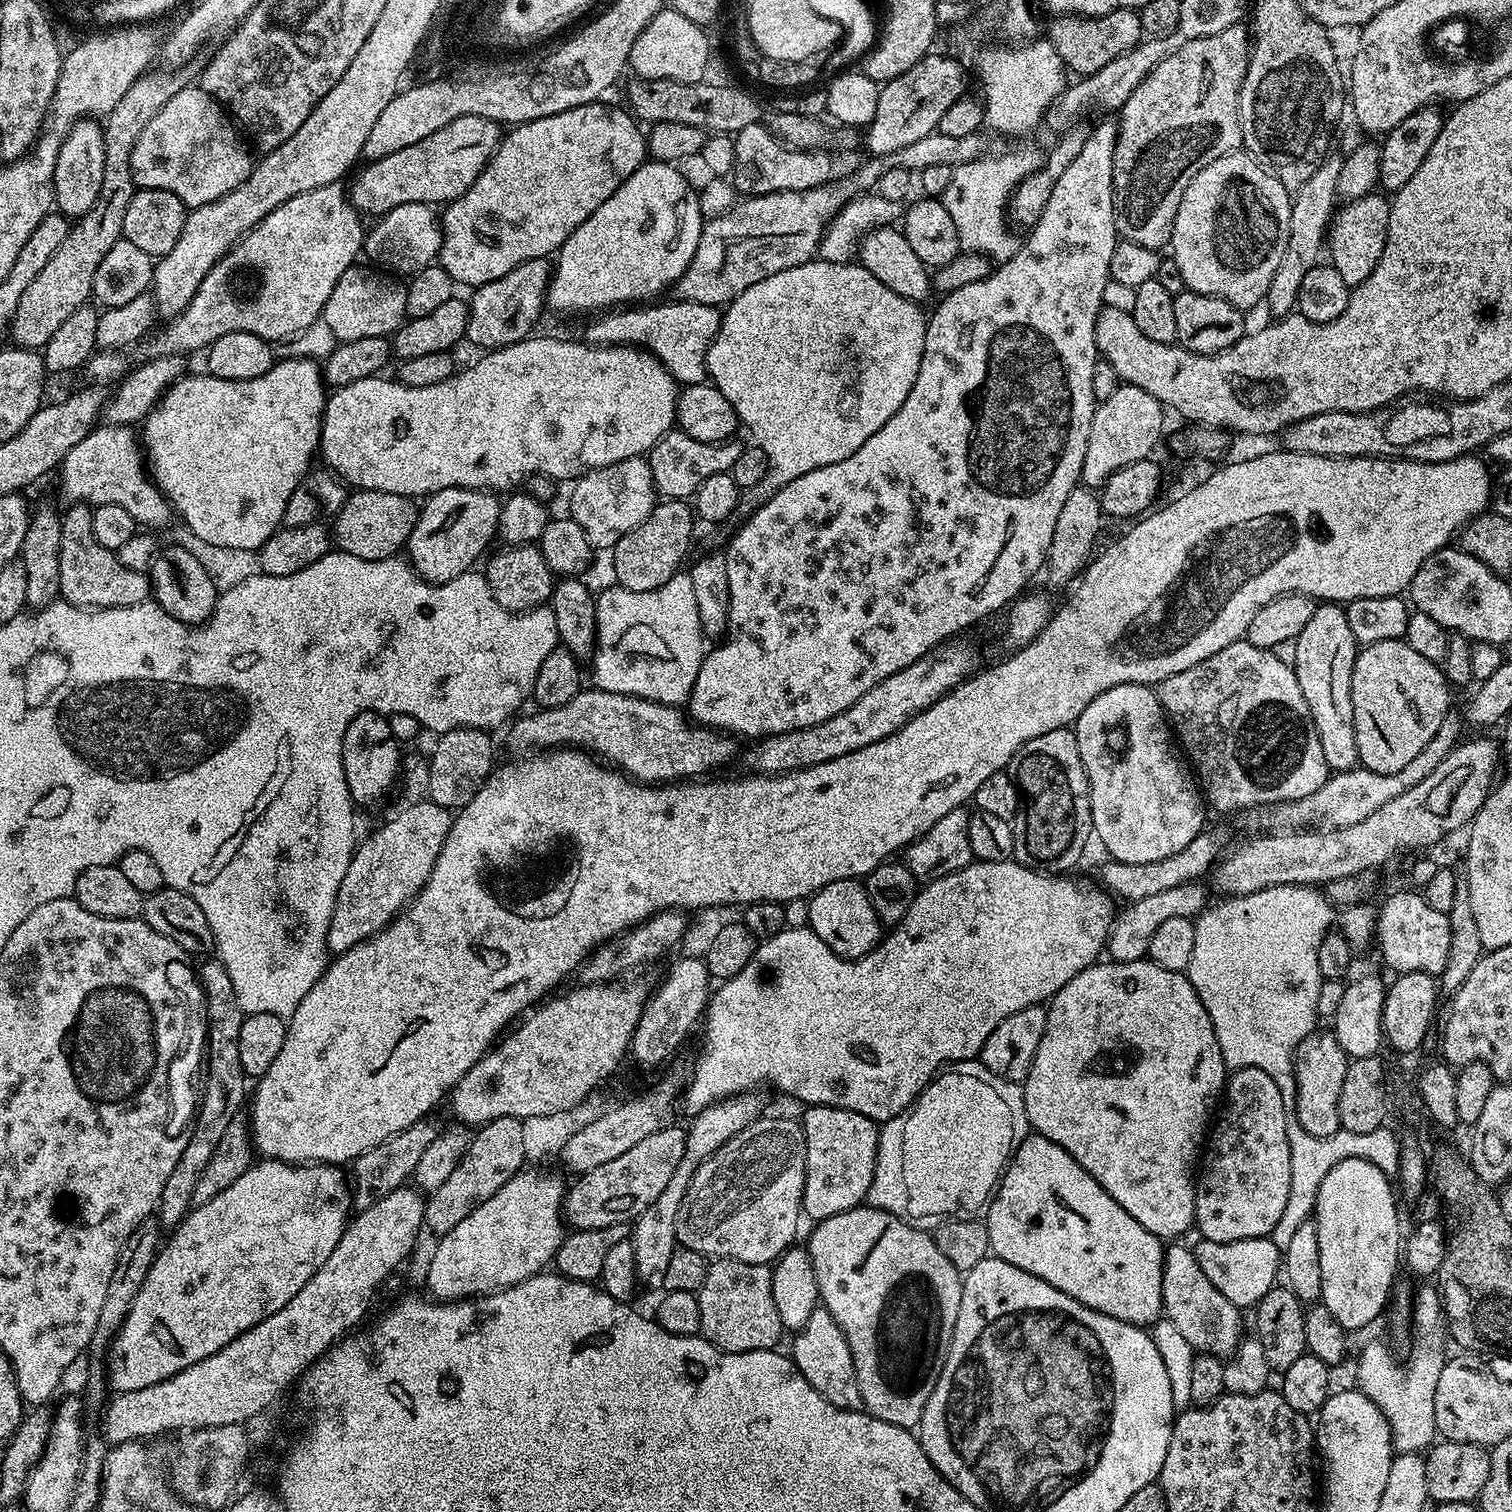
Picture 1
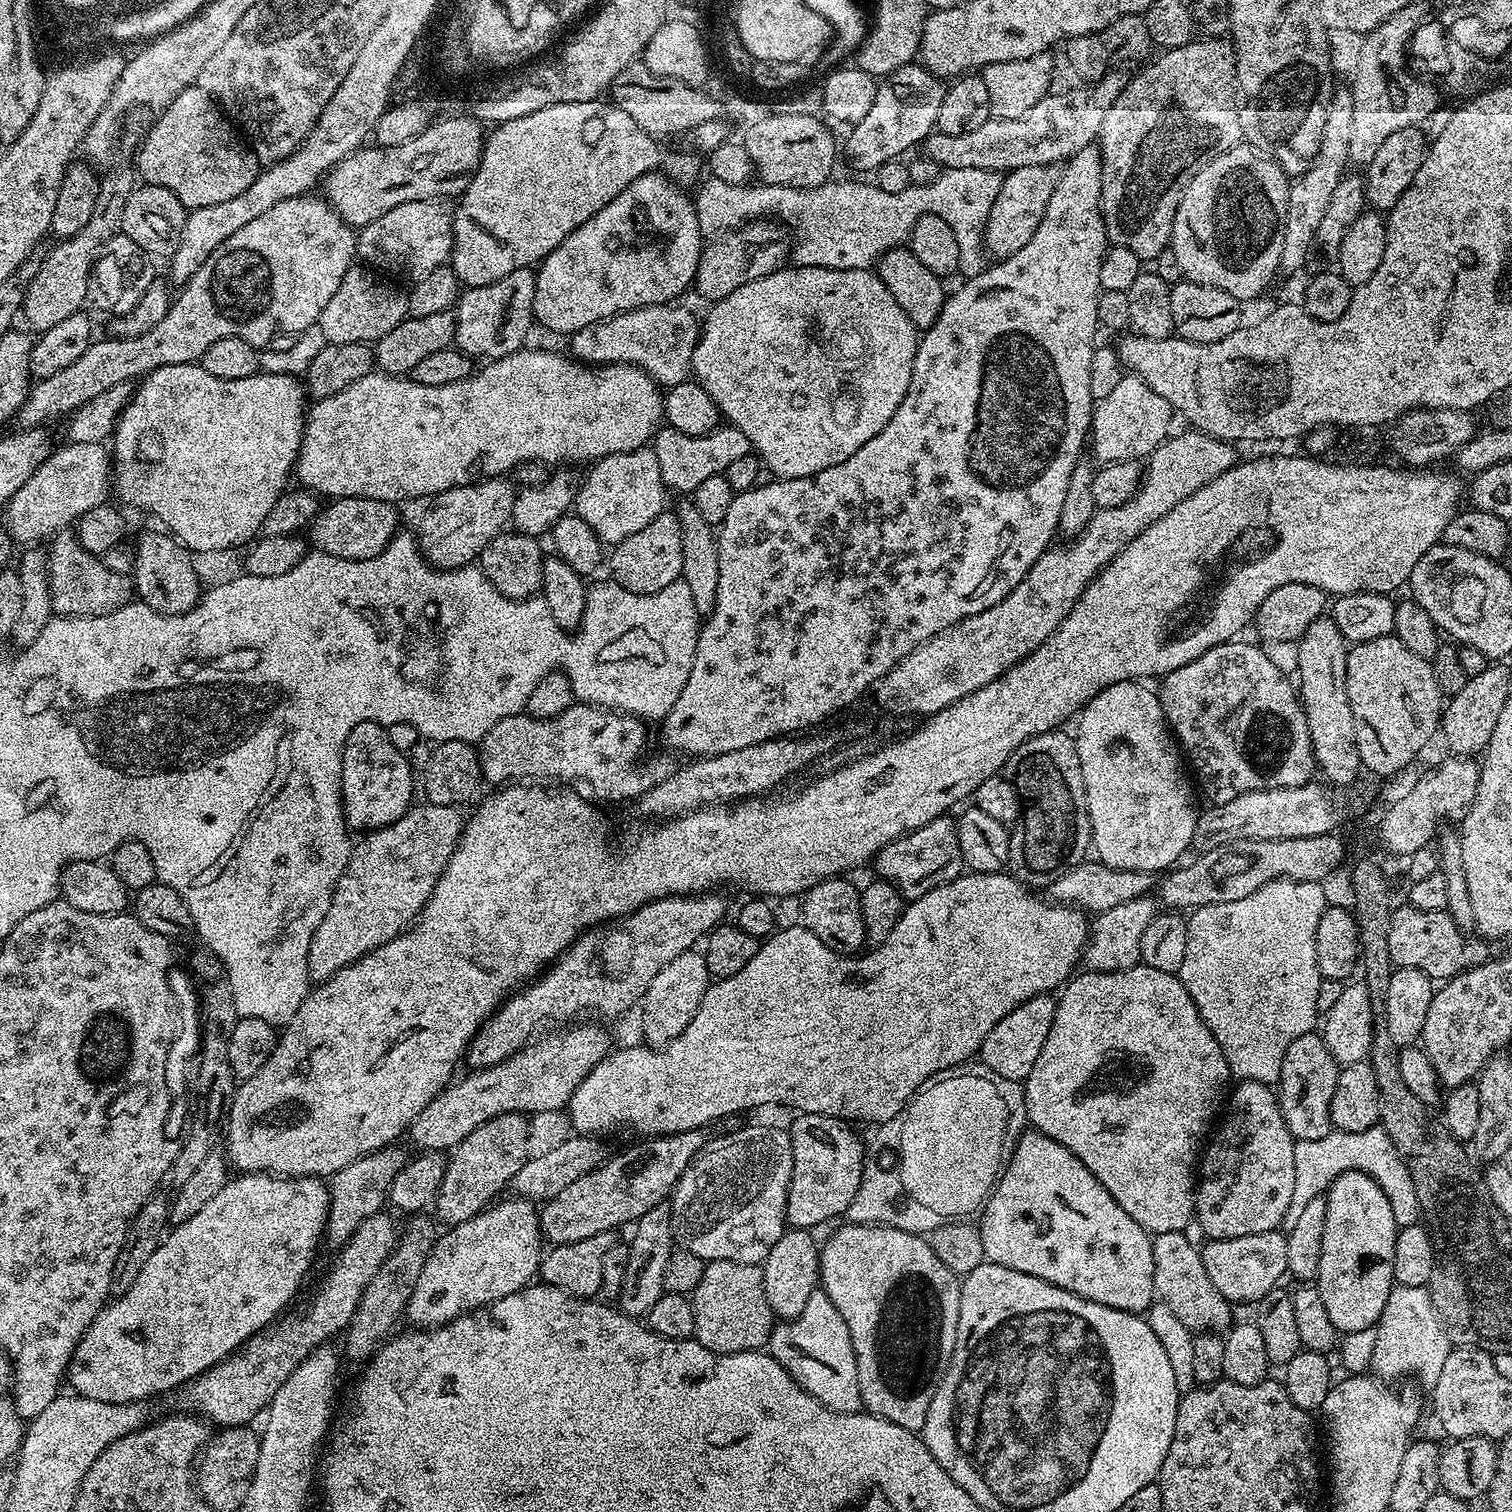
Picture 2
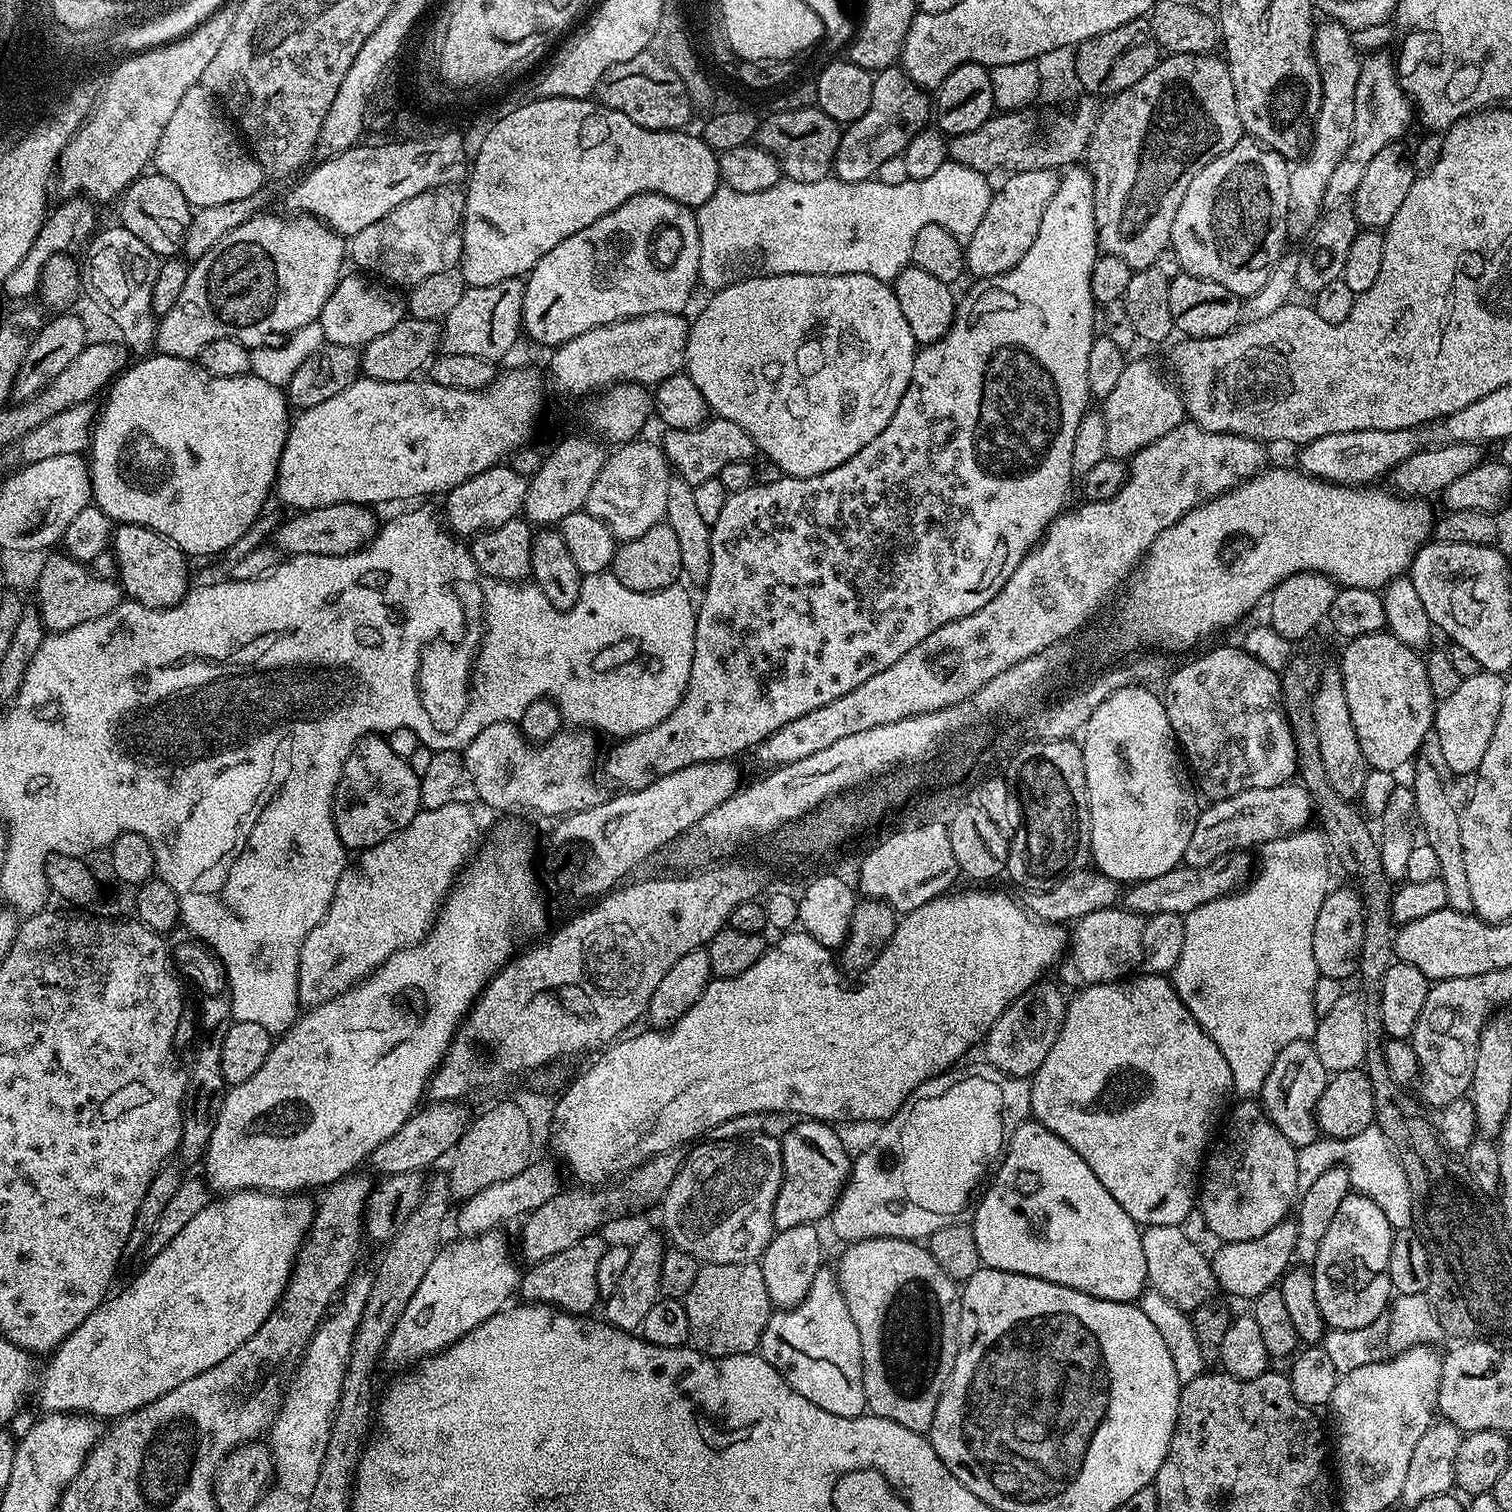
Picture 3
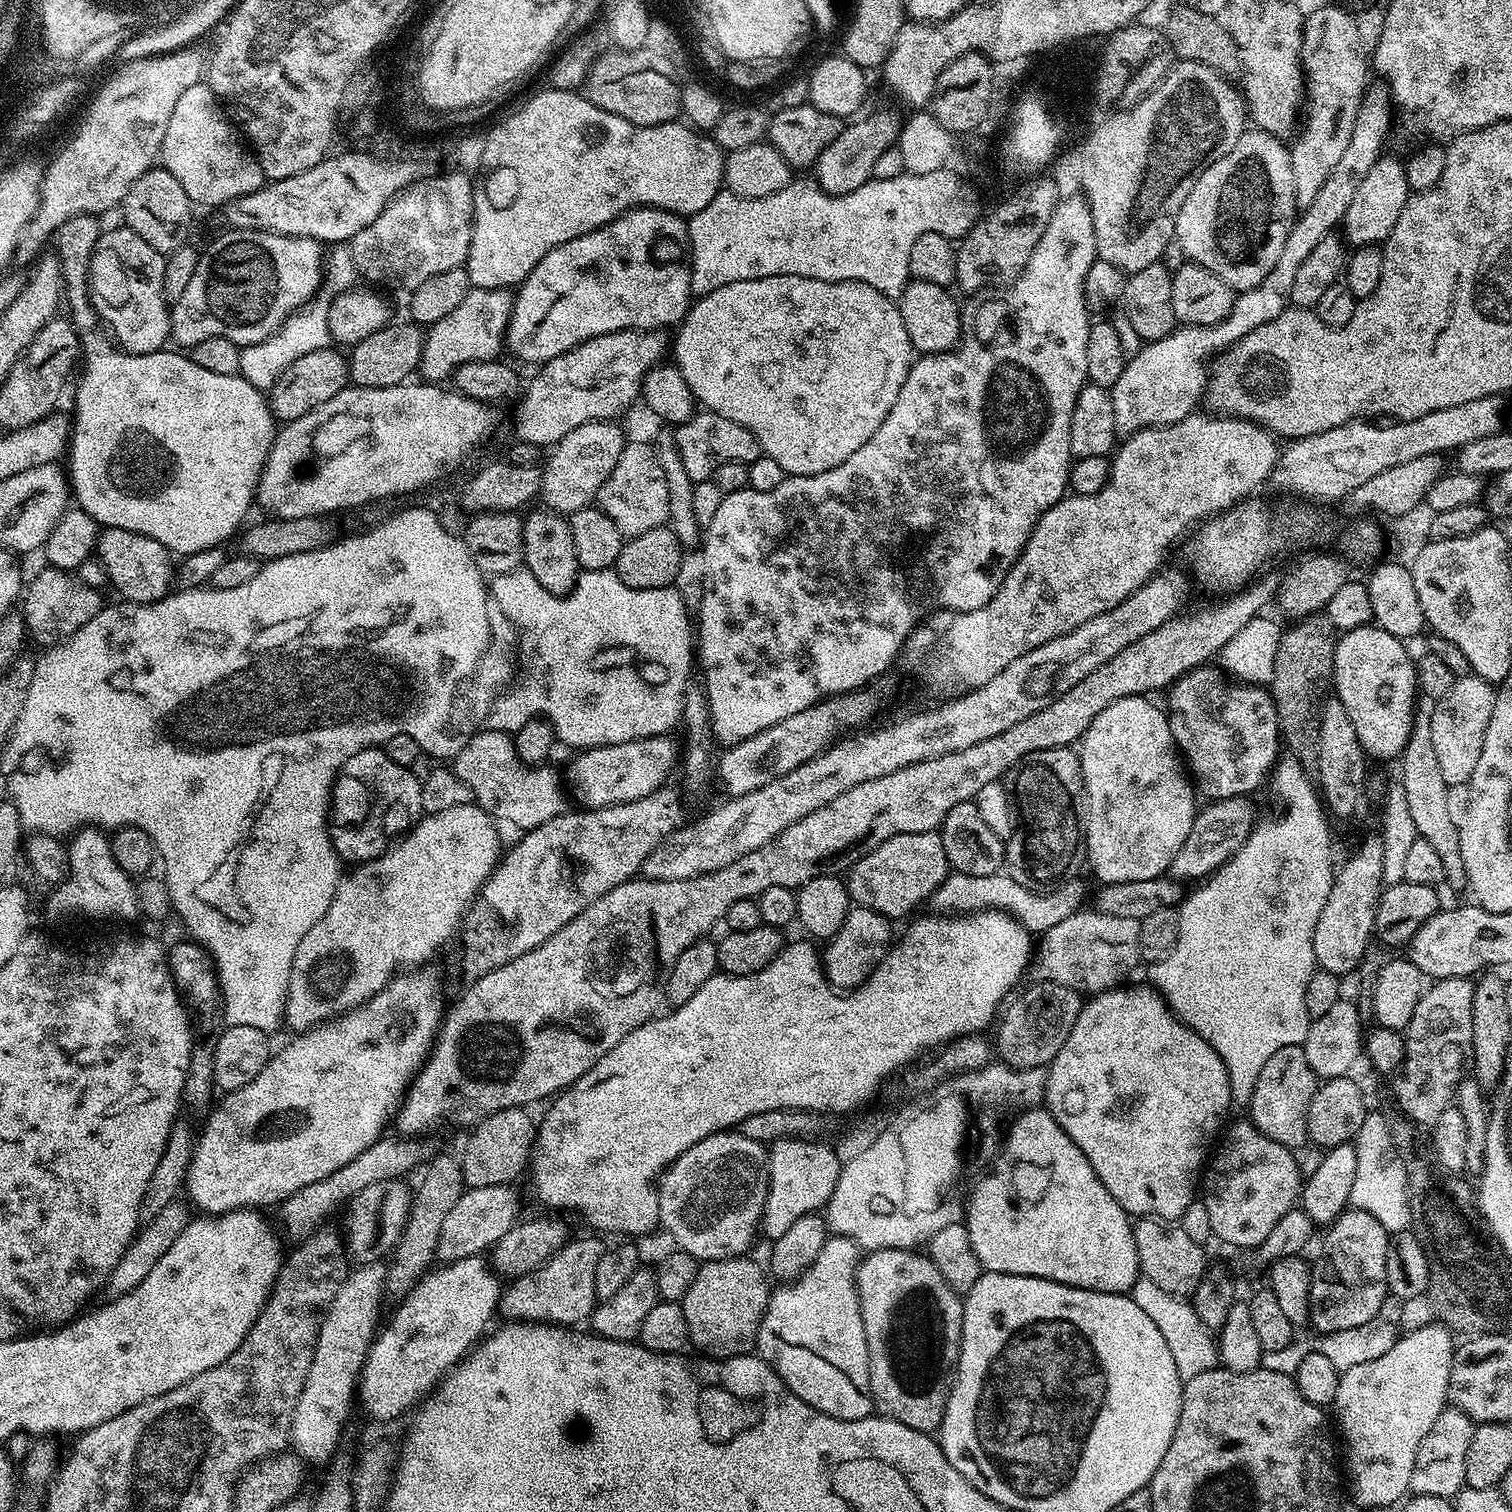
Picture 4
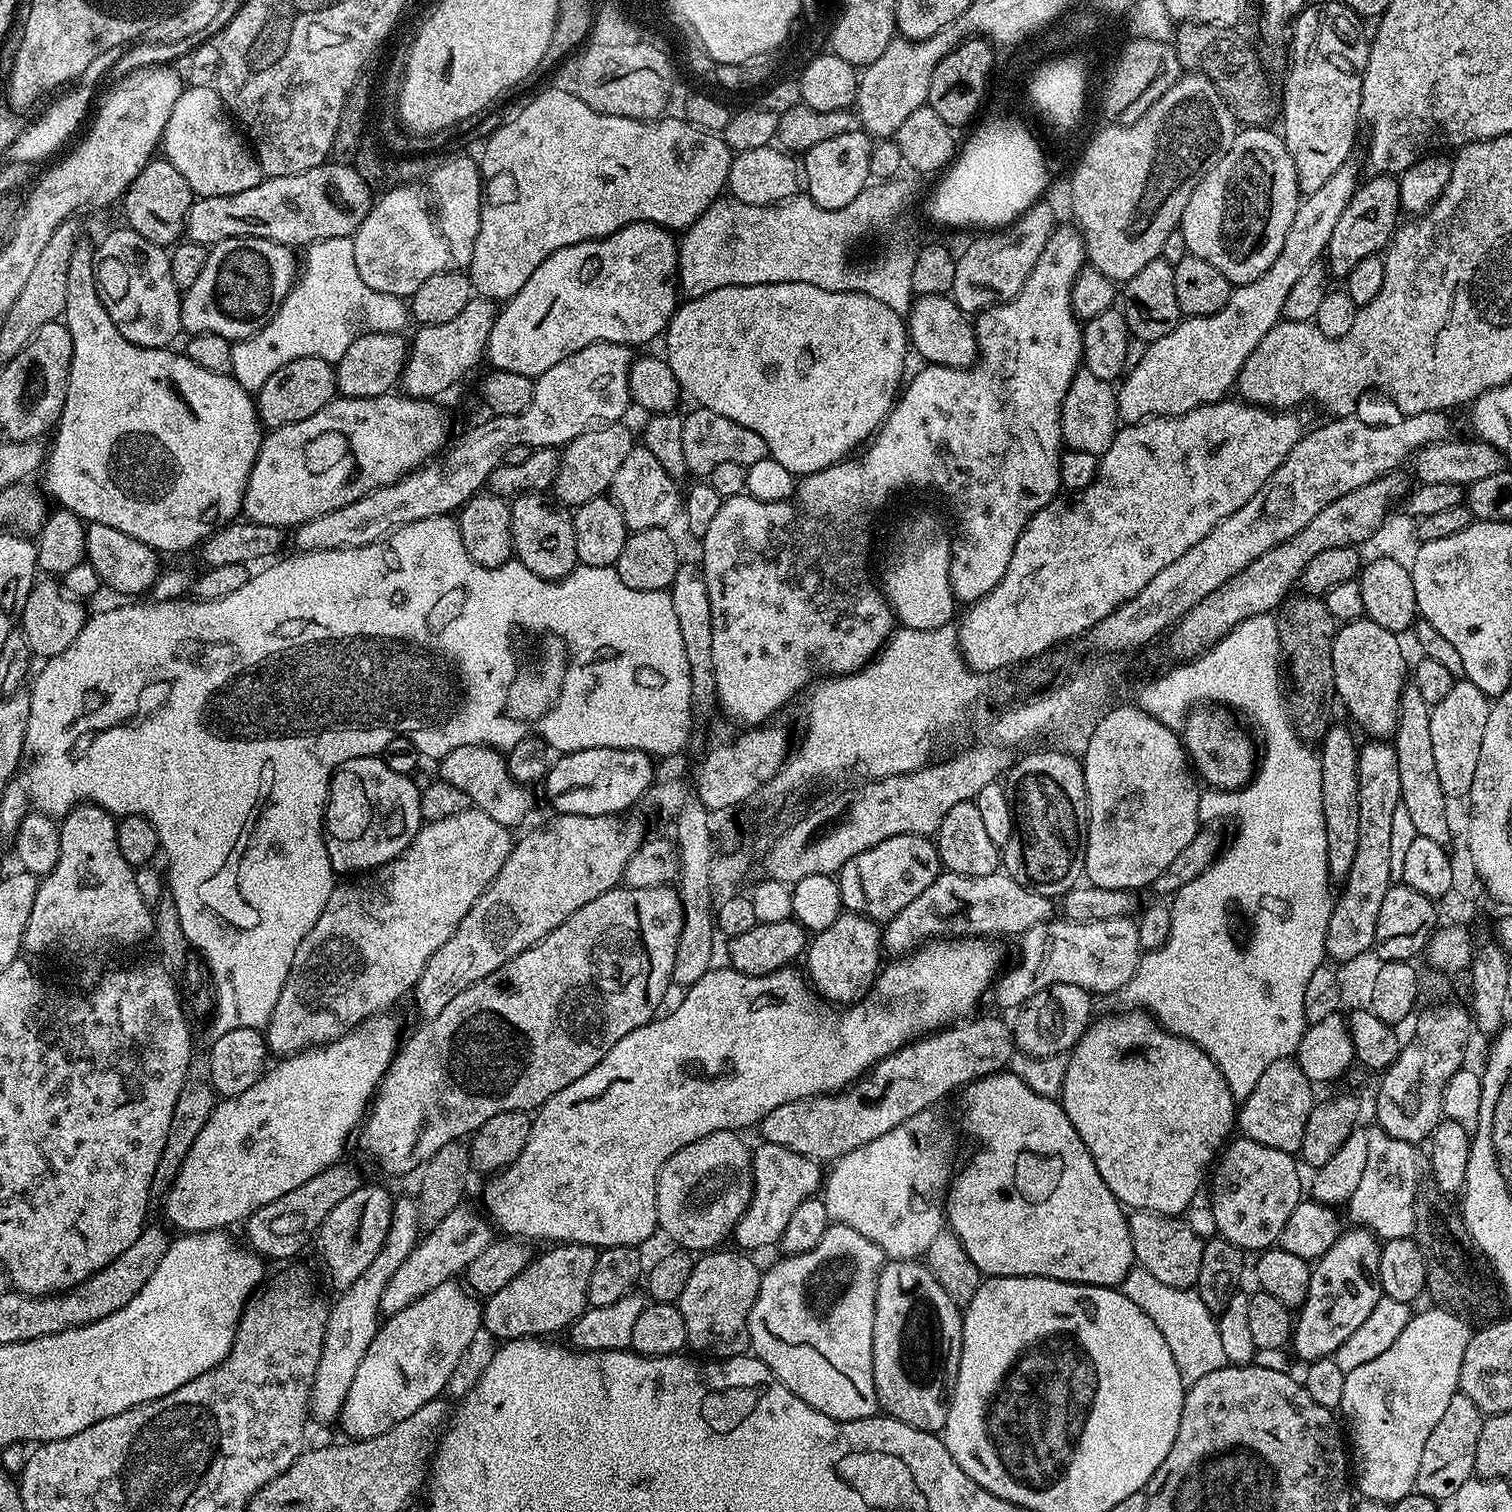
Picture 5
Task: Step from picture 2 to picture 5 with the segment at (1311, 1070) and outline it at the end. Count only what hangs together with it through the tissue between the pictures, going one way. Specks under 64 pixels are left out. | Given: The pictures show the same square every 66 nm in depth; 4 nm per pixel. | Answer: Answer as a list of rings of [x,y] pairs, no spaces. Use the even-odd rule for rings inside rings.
[[[1285,1058],[1278,1062],[1270,1062],[1266,1070],[1262,1070],[1262,1078],[1250,1090],[1250,1094],[1239,1105],[1238,1128],[1243,1135],[1254,1142],[1262,1142],[1262,1146],[1274,1146],[1274,1150],[1282,1150],[1293,1154],[1299,1153],[1302,1146],[1302,1130],[1306,1130],[1306,1118],[1310,1118],[1310,1110],[1314,1103],[1312,1097],[1314,1085],[1302,1074],[1300,1064],[1294,1058]]]

